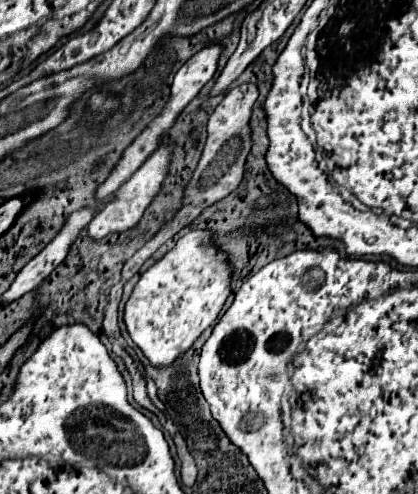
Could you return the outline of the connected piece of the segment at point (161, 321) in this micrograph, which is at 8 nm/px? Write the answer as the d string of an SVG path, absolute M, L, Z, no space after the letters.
M190 230L184 234L172 250L140 276L126 302L126 330L154 368L170 366L192 348L200 334L216 322L230 296L234 268L228 252L222 250L216 240L214 230Z

